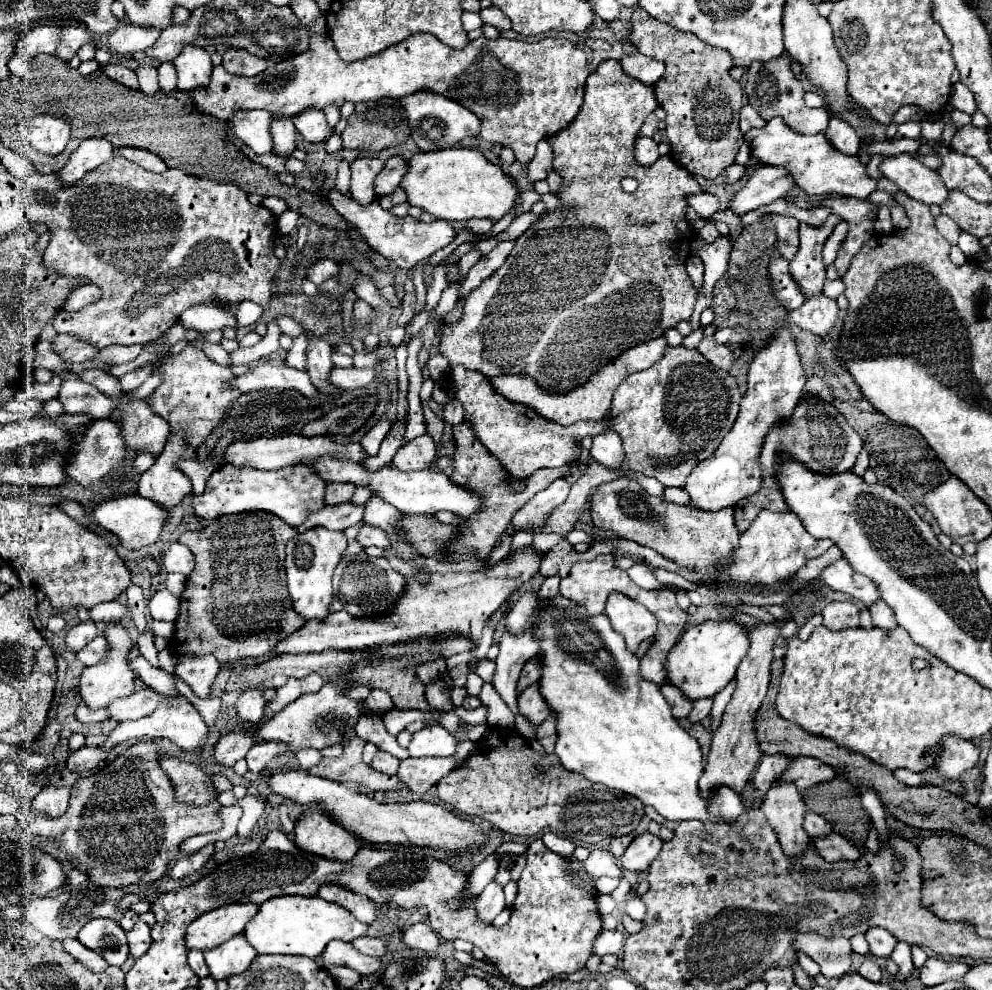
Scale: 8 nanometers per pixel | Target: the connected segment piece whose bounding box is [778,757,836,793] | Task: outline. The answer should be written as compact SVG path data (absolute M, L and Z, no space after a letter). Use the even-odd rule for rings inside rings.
M796 757L792 761L792 765L778 777L780 781L794 781L798 791L802 793L804 789L808 789L810 785L818 785L824 781L830 781L836 777L836 769L814 759L814 757Z

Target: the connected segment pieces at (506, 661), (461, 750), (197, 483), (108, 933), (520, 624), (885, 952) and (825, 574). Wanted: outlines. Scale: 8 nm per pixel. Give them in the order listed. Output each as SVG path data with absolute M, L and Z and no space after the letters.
M534 621L520 635L504 633L500 639L500 653L496 659L496 675L492 683L512 713L518 713L516 685L522 665L536 653L538 653L538 637Z
M456 743L454 757L424 757L424 759L404 759L398 769L400 781L416 795L424 795L432 785L436 785L446 773L450 773L458 763L462 763L472 751L474 743Z
M194 459L194 461L180 461L180 469L190 477L194 485L194 495L200 495L204 491L204 485L208 477L214 471L214 463L210 459Z
M90 919L78 931L78 941L102 955L110 965L122 965L128 957L126 931L112 919Z
M524 593L512 607L512 611L508 613L508 621L506 621L506 629L510 633L520 633L526 625L528 625L528 617L536 611L538 605L538 595L536 593Z
M870 927L864 935L870 945L870 955L874 955L878 959L888 959L892 949L898 943L886 929L880 929L880 927Z
M838 559L826 569L822 569L820 581L824 581L834 591L842 591L842 593L852 595L854 599L860 599L866 605L872 605L874 601L880 599L876 585L868 577L854 573L844 559Z

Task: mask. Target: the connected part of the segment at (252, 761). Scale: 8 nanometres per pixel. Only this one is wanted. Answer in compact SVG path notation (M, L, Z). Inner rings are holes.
M260 741L260 743L256 743L256 745L248 751L248 755L246 755L248 769L260 773L262 769L268 767L268 763L270 763L278 753L280 753L280 747L278 747L278 743L274 743L274 741Z

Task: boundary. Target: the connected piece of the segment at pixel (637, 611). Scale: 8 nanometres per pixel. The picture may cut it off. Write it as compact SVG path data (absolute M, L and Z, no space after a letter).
M610 593L606 601L604 615L610 619L612 627L624 635L626 647L634 653L638 645L656 633L656 617L640 603L630 601L622 593Z

